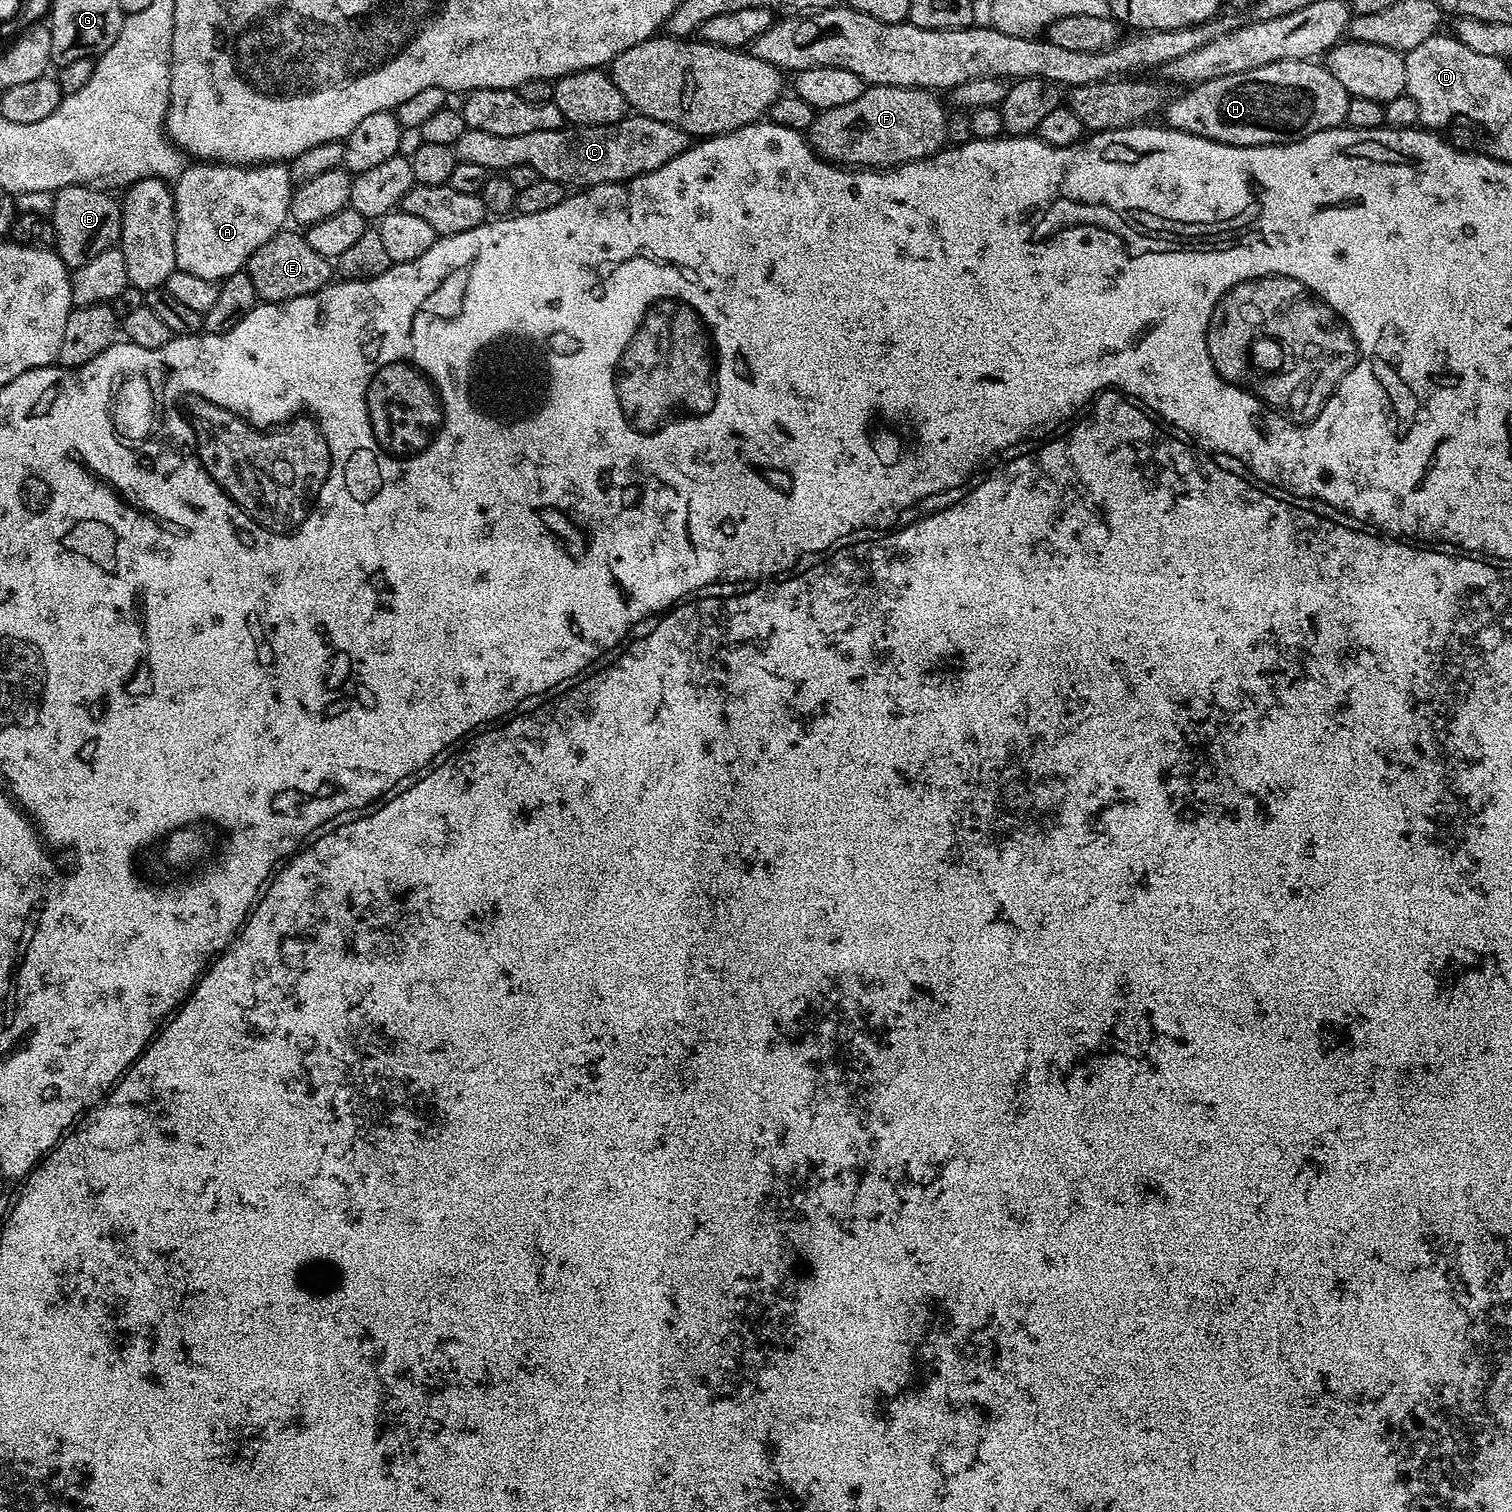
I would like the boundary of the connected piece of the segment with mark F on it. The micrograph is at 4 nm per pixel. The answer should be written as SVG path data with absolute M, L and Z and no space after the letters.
M906 86L865 87L854 102L823 109L806 133L817 156L836 166L855 166L860 170L899 168L915 160L926 160L945 147L948 112L940 105L935 91Z

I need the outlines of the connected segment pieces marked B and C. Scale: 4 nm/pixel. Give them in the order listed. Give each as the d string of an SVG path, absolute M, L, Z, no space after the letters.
M67 184L51 197L52 216L50 223L54 237L54 250L67 264L69 269L75 270L86 266L86 262L94 262L102 250L117 247L120 239L121 201L115 195L101 190L96 186L83 184Z
M629 114L606 126L565 126L558 130L534 130L534 134L514 134L514 138L506 138L503 134L486 134L486 130L469 128L462 134L462 138L458 138L454 147L457 161L474 162L474 166L487 168L492 174L507 173L514 166L530 166L536 171L537 177L565 186L577 184L575 187L583 190L593 188L595 184L620 184L624 180L632 180L635 176L645 176L648 172L658 170L690 147L690 137L678 126L658 122L649 116Z

